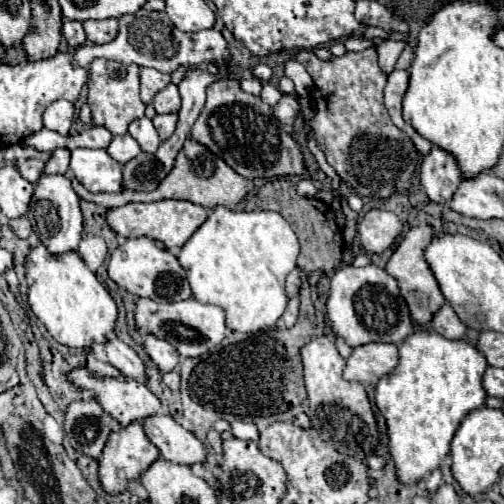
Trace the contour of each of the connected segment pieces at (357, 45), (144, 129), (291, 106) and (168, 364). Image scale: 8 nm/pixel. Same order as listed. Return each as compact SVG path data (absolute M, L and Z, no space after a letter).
M354 34L354 36L350 36L350 38L344 40L344 46L346 46L348 52L362 52L362 50L370 48L372 42L366 40L366 38L362 38L360 34Z
M146 116L144 118L136 118L134 122L130 122L128 126L128 132L132 134L132 138L140 144L140 148L148 154L154 154L160 146L160 138L158 138L158 132L152 124L152 120L148 120Z
M284 94L284 96L278 100L278 104L274 106L274 116L276 116L278 122L284 124L286 128L292 128L292 122L294 122L296 114L298 114L298 100L296 100L294 96L290 96L290 94Z
M146 334L142 342L144 342L142 344L144 350L148 352L150 360L160 368L160 372L172 372L178 366L178 352L166 340Z

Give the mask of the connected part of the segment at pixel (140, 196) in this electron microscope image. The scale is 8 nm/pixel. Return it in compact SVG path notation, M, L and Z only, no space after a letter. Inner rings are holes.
M186 138L184 148L176 156L172 172L160 182L160 186L154 192L124 190L124 192L118 192L118 194L106 194L106 192L102 192L102 194L90 194L78 180L74 180L74 176L70 176L70 180L74 184L76 194L82 200L90 200L90 202L96 202L96 204L106 206L106 208L110 208L110 206L122 206L122 204L128 204L128 202L154 202L154 200L176 198L176 200L188 200L188 202L200 204L206 210L212 210L216 206L226 206L226 208L234 210L236 204L250 190L250 182L244 176L240 176L238 172L234 172L222 158L214 156L210 150L206 150L206 146L202 146L200 142L194 142L192 138Z

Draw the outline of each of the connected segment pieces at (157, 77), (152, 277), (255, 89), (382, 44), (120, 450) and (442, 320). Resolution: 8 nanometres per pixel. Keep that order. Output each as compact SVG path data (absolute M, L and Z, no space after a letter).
M142 68L140 84L142 84L142 102L150 104L154 100L154 96L170 84L170 74L162 74L154 68Z
M146 236L130 238L112 252L108 262L108 276L126 292L152 298L154 302L176 302L176 300L186 300L192 296L186 272L178 264L176 256L170 254L168 250L160 250L154 244L154 240Z
M244 78L240 80L240 86L244 92L255 96L259 96L262 90L261 82L257 78Z
M380 40L376 44L378 62L386 74L390 74L394 70L396 60L398 60L400 52L404 50L404 46L406 46L406 42L394 42L394 40Z
M132 422L130 426L122 428L120 432L112 432L110 438L108 438L108 442L106 442L106 446L104 446L102 458L98 460L100 462L100 482L102 482L102 488L108 494L118 494L118 492L126 490L128 480L138 480L140 474L154 460L158 460L158 456L160 456L158 448L146 438L140 422Z
M444 304L432 318L430 322L430 328L438 334L442 334L444 338L450 338L450 340L460 340L466 336L466 326L458 320L458 316L454 314L452 306L450 304Z

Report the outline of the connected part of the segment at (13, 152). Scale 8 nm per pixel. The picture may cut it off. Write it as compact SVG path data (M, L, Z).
M21 144L9 146L4 151L4 158L8 160L28 159L28 158L42 158L42 160L48 160L50 154L46 152L38 152L32 147L25 147Z

